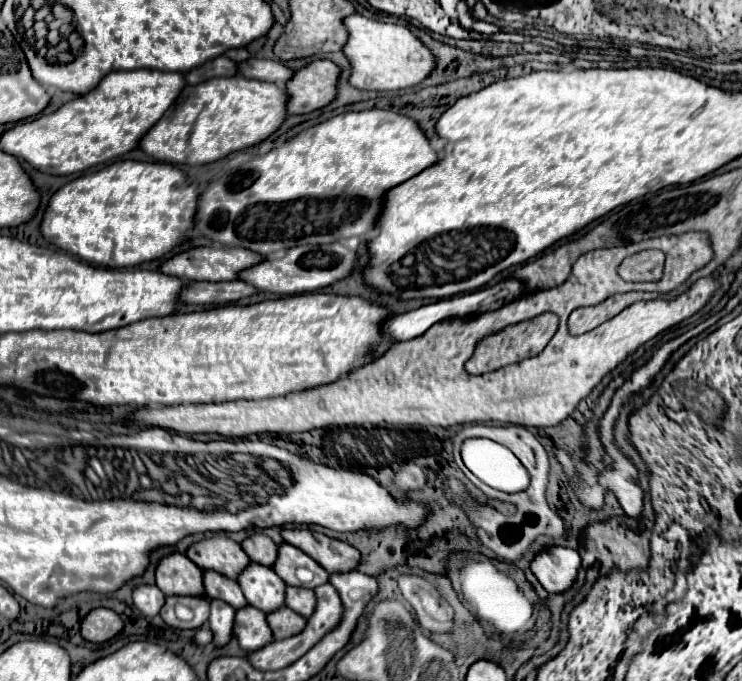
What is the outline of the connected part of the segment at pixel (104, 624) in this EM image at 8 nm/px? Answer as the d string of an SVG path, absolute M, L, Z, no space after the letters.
M95 608L81 622L81 636L87 642L95 644L115 638L121 630L123 630L123 620L109 608Z

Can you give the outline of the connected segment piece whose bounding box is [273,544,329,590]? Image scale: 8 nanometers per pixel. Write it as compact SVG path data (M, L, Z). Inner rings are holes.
M289 544L279 546L279 556L277 556L277 562L273 564L273 570L277 572L277 576L281 576L281 580L287 586L315 590L317 586L321 586L329 580L329 574L325 570L321 570L321 566L317 566L317 562L313 562L313 558L305 556L305 552L297 550L295 546L289 546ZM297 568L307 568L313 574L313 578L309 582L301 582L295 574Z

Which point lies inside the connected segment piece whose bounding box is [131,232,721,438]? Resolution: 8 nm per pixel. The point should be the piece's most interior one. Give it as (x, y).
(422, 381)

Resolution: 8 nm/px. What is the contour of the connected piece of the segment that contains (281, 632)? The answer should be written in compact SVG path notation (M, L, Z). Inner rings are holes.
M283 606L281 610L275 610L273 614L269 614L267 616L267 622L269 622L269 628L271 628L275 640L283 640L283 638L295 636L307 624L305 618L301 618L297 612L289 610L287 606Z

